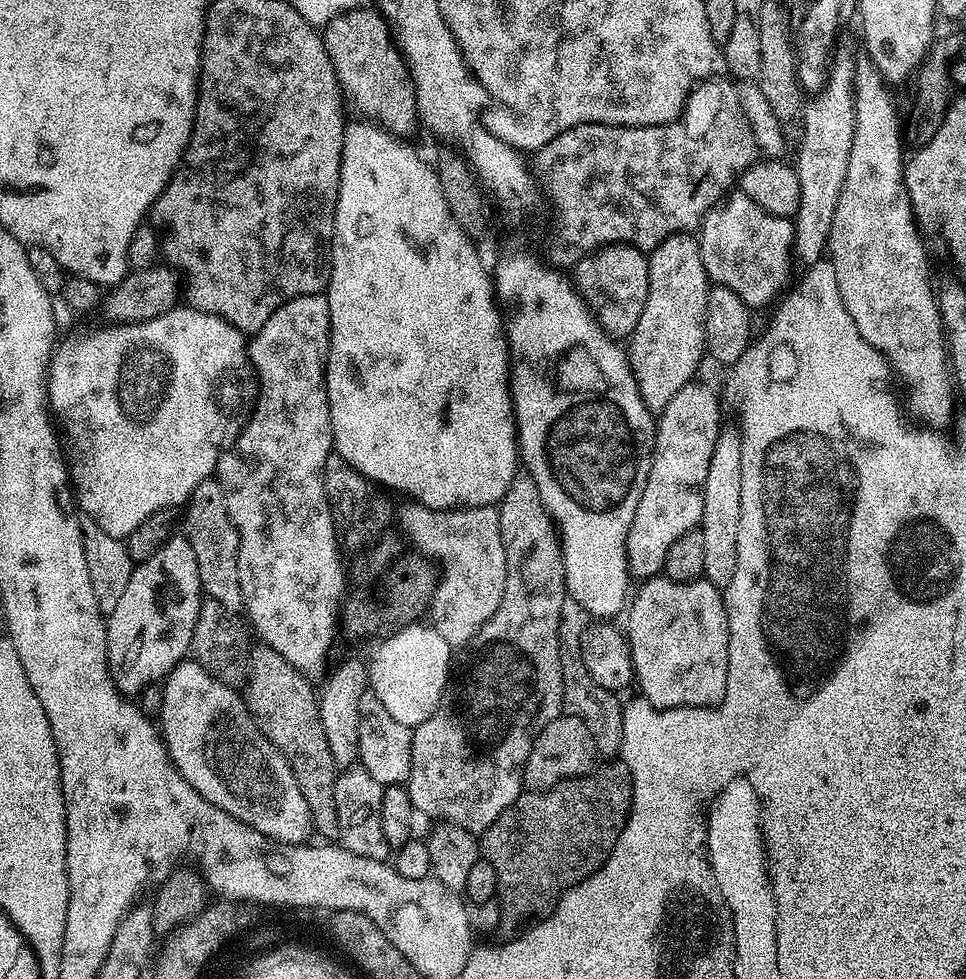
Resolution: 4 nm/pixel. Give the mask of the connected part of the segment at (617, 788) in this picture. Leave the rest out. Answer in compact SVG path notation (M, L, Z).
M604 762L587 776L575 776L558 782L544 792L523 791L518 799L479 837L481 857L498 870L498 905L501 937L523 936L556 909L561 896L590 878L608 861L632 809L632 775L623 762Z

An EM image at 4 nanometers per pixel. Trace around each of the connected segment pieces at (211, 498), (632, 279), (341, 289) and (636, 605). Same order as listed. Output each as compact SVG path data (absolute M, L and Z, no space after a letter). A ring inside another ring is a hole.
M209 478L194 486L194 494L186 505L188 517L184 520L183 531L186 533L190 546L194 550L194 558L198 558L198 578L203 595L214 602L222 602L222 606L233 610L239 609L244 603L244 589L238 578L238 534L226 506L226 494L219 480Z
M605 244L594 252L581 255L576 269L570 272L576 291L581 296L590 298L596 319L613 338L627 338L632 335L634 326L638 326L638 318L650 290L648 256L640 252L643 251L635 244Z
M372 122L349 123L344 130L344 145L342 146L342 166L340 167L340 185L338 186L338 202L336 203L336 231L330 245L330 271L328 274L328 287L326 295L330 306L330 330L328 331L328 355L326 357L326 383L328 385L328 405L330 406L330 422L332 423L332 443L335 455L342 457L345 462L352 465L352 469L362 473L368 480L383 486L385 489L393 488L396 492L405 492L408 498L426 505L428 508L477 508L478 506L499 505L501 498L506 494L510 482L518 474L518 437L516 435L516 414L512 411L512 390L510 387L510 361L508 358L508 338L505 325L500 324L500 312L496 299L496 290L490 268L484 265L480 257L481 249L472 243L454 222L450 214L450 206L446 206L446 198L442 198L442 186L436 177L435 167L427 164L414 149L403 139L397 138L391 132L377 126Z
M661 574L654 576L650 580L645 580L639 585L640 589L635 589L630 603L626 608L628 616L628 628L626 635L628 645L632 651L632 671L635 683L640 684L639 695L648 700L655 708L714 708L722 703L726 694L726 678L728 677L728 615L724 609L724 598L721 589L715 588L711 582L703 578L691 580L690 582L674 582L667 576Z

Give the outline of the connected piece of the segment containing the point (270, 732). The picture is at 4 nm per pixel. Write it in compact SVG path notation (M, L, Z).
M256 646L251 649L246 660L246 683L243 685L242 695L258 730L262 730L262 734L278 749L282 758L286 758L298 782L298 790L302 790L302 798L306 798L313 829L317 833L339 833L338 810L334 806L334 786L338 769L334 762L334 754L330 754L330 742L326 742L326 730L322 730L320 701L313 681L302 675L294 666L290 666L290 662L286 662L286 658L282 658L282 654L278 654L273 648Z

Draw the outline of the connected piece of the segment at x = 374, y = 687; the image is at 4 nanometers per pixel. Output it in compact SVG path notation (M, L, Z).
M424 622L401 626L388 635L379 641L381 644L377 646L372 660L367 661L368 683L378 702L386 706L390 718L414 729L426 722L426 718L430 718L440 705L440 697L450 683L454 650L436 628Z

